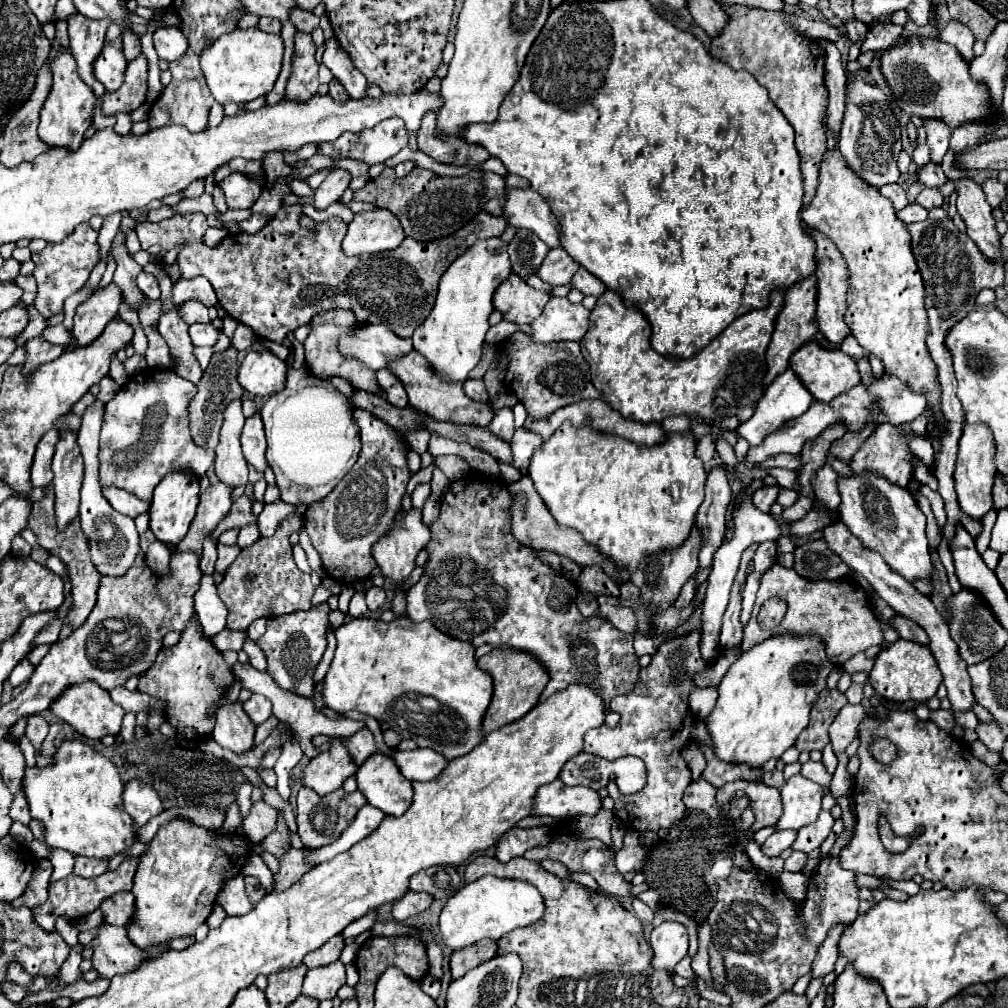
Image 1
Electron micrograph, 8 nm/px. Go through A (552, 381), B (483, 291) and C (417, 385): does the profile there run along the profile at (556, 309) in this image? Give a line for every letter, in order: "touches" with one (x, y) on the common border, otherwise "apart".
A: touches (550, 342)
B: apart
C: apart

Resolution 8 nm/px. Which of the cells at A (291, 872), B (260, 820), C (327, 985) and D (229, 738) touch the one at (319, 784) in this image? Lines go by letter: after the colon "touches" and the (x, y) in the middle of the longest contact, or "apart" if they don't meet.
A: apart
B: apart
C: apart
D: apart

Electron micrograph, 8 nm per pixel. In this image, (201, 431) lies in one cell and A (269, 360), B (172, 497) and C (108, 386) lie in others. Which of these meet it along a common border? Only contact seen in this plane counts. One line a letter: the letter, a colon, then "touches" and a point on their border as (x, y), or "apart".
A: touches (238, 382)
B: apart
C: apart

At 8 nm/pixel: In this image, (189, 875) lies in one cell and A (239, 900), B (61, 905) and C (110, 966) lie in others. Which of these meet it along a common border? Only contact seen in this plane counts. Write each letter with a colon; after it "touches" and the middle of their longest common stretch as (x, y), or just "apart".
A: touches (226, 883)
B: touches (134, 874)
C: touches (135, 945)

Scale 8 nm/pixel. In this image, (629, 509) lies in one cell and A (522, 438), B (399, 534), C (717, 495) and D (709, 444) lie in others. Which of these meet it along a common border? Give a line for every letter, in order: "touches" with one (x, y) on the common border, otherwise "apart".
A: touches (531, 456)
B: apart
C: touches (703, 499)
D: touches (697, 456)

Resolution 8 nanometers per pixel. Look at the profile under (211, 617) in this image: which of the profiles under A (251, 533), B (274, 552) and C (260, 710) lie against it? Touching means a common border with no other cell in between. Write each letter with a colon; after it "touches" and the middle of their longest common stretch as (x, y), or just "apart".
A: apart
B: touches (222, 603)
C: apart

